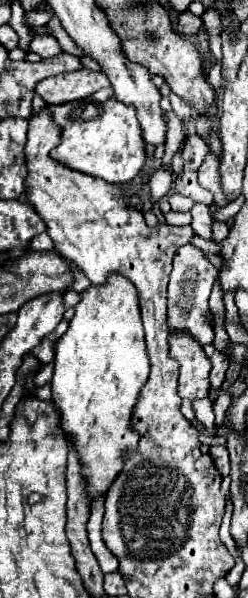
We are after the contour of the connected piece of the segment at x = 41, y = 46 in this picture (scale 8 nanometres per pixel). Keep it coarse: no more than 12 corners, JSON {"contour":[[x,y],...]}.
{"contour":[[33,38],[31,52],[53,58],[63,52],[55,38]]}

